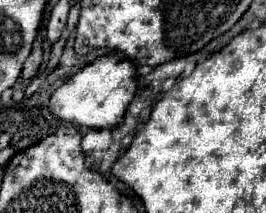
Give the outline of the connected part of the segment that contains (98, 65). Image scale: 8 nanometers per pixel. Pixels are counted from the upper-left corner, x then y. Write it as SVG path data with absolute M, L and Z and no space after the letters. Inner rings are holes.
M103 54L91 64L83 66L73 76L69 76L67 82L63 82L63 86L59 86L51 94L47 108L55 120L61 120L65 124L85 128L113 128L123 120L125 108L129 106L135 94L135 78L135 66L125 54Z

